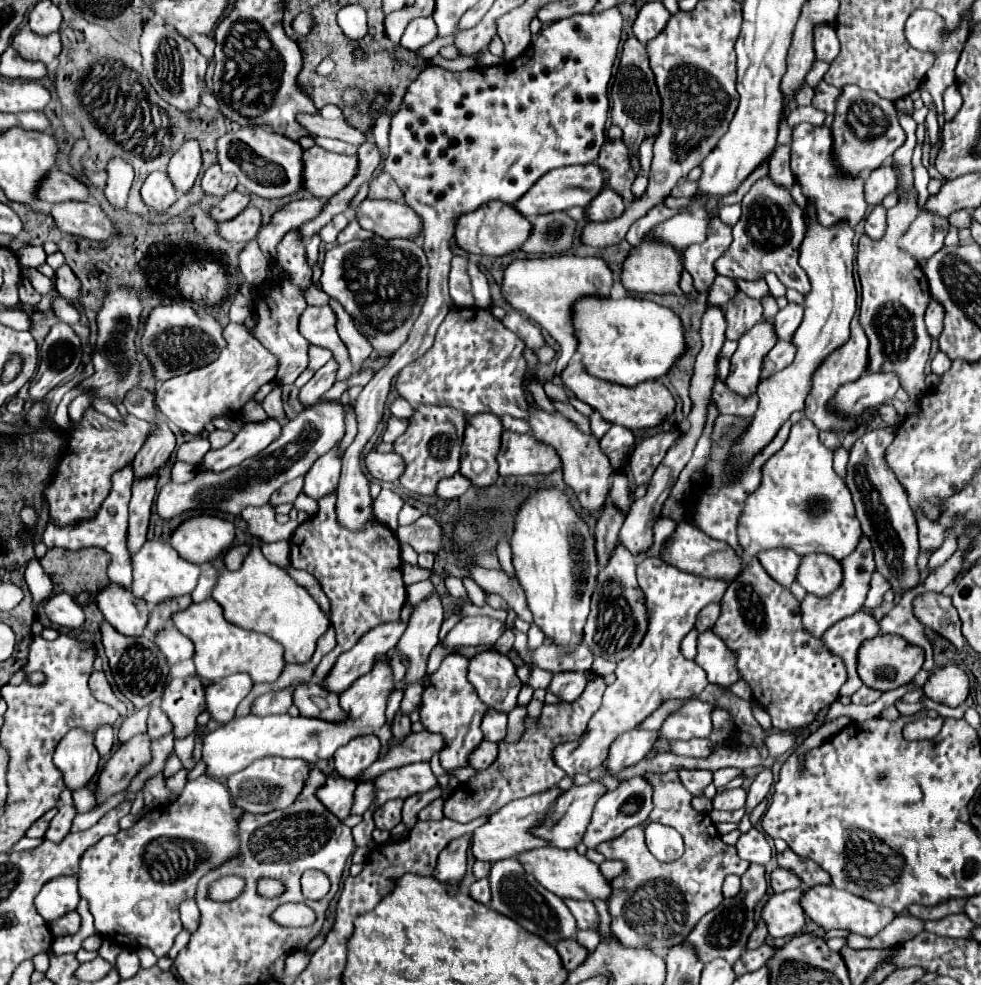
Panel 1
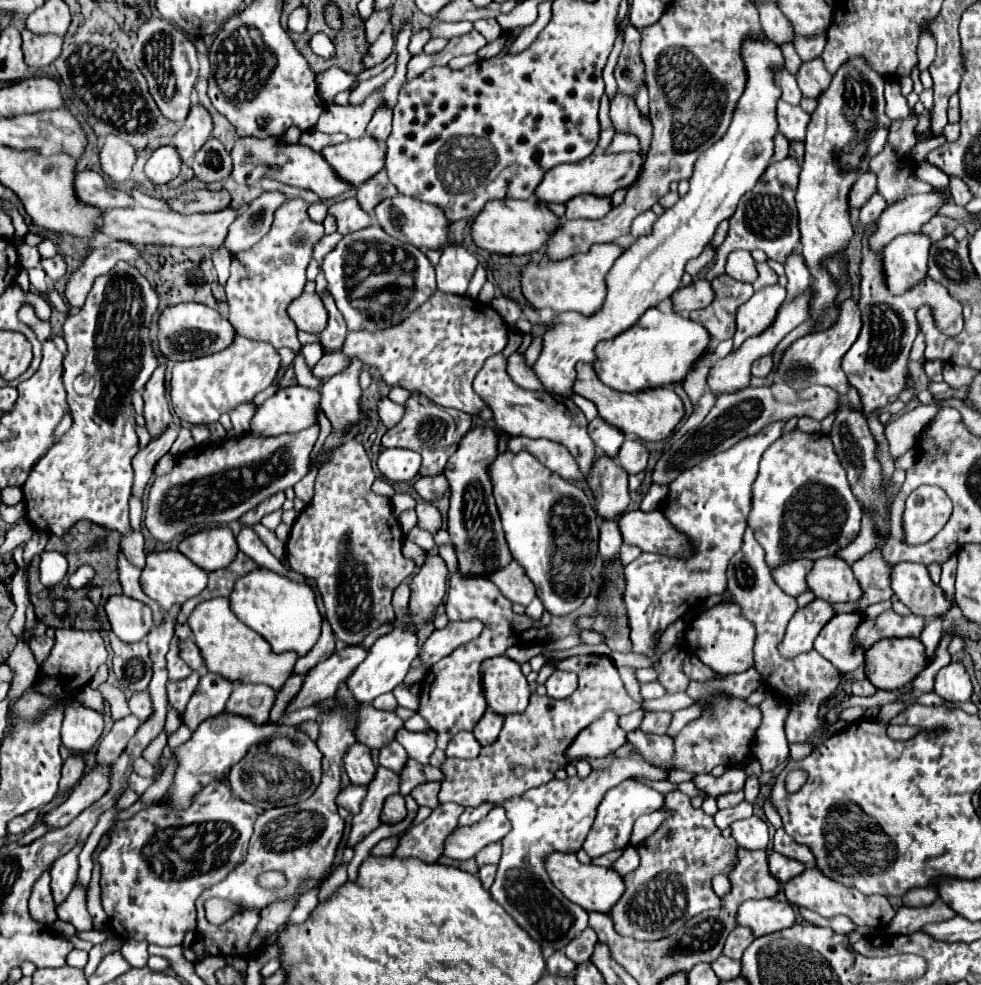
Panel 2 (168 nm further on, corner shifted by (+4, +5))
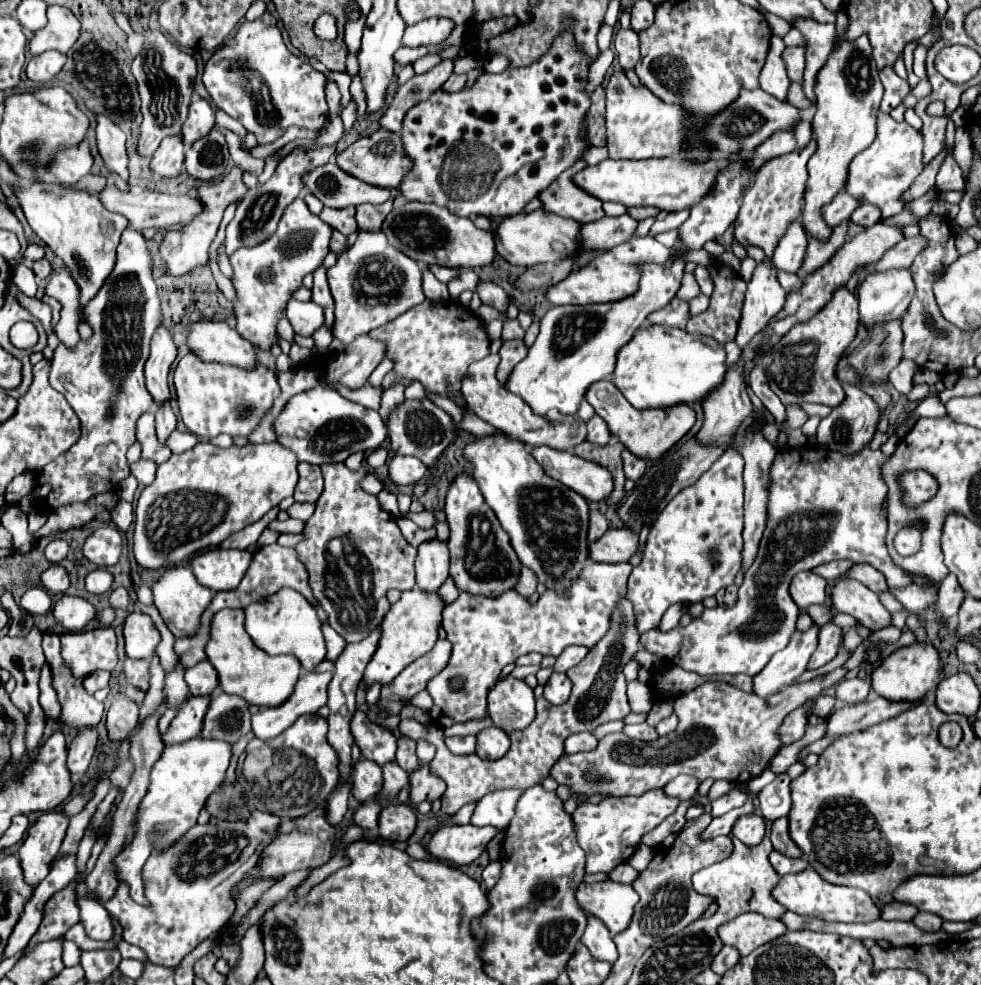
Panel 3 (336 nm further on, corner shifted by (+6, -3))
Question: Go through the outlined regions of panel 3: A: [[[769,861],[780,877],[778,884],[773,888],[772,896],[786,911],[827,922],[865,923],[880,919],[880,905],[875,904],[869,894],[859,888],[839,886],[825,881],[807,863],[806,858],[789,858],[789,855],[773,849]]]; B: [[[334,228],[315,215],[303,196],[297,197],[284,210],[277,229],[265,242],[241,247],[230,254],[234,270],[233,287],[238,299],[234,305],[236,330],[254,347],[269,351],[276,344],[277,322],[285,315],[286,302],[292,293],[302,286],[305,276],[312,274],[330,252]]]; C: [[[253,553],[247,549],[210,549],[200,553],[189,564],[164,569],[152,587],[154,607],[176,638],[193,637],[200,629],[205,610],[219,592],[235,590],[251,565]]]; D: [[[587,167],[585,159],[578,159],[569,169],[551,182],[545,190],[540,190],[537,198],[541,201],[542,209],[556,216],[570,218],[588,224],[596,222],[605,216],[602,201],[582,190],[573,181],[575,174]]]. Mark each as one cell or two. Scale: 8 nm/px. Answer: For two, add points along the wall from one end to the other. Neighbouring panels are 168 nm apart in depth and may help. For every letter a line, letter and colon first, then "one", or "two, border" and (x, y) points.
A: two, border (809, 865), (799, 871), (785, 873), (780, 877)
B: one
C: two, border (189, 564), (194, 577), (214, 594)
D: one

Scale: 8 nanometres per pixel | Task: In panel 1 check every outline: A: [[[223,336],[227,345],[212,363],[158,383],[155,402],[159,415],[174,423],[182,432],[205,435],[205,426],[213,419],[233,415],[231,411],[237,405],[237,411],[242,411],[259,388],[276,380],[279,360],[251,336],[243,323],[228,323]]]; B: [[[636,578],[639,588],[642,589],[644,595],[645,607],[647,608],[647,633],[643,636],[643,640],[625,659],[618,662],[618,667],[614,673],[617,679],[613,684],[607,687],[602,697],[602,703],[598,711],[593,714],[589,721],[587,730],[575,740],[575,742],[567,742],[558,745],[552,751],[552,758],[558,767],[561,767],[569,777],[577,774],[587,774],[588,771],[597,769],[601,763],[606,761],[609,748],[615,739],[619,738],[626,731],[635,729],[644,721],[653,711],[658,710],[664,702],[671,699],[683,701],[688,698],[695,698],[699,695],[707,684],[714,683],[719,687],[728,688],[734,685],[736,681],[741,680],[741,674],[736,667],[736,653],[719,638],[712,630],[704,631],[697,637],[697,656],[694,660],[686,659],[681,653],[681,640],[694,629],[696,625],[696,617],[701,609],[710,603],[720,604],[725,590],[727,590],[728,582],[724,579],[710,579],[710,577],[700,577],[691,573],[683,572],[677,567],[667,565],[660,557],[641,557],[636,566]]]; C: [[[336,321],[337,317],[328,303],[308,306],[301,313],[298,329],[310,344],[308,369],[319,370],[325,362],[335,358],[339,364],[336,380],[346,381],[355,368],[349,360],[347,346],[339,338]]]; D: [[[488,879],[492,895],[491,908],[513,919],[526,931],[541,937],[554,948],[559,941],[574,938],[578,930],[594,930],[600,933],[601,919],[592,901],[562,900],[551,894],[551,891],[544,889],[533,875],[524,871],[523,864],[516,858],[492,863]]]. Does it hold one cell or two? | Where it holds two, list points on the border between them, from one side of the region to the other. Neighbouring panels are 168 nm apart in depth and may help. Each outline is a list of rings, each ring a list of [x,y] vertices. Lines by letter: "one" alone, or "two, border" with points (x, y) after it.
A: one
B: two, border (693, 660), (704, 670), (706, 679), (709, 682)
C: two, border (310, 344), (324, 346), (333, 357)
D: two, border (564, 900), (564, 904), (575, 919), (578, 929)

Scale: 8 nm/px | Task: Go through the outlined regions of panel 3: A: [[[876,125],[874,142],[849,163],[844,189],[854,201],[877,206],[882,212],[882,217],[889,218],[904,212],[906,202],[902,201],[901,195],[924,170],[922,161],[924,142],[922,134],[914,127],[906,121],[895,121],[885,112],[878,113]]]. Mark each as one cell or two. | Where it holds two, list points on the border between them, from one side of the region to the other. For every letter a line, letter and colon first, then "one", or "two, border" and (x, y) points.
A: one

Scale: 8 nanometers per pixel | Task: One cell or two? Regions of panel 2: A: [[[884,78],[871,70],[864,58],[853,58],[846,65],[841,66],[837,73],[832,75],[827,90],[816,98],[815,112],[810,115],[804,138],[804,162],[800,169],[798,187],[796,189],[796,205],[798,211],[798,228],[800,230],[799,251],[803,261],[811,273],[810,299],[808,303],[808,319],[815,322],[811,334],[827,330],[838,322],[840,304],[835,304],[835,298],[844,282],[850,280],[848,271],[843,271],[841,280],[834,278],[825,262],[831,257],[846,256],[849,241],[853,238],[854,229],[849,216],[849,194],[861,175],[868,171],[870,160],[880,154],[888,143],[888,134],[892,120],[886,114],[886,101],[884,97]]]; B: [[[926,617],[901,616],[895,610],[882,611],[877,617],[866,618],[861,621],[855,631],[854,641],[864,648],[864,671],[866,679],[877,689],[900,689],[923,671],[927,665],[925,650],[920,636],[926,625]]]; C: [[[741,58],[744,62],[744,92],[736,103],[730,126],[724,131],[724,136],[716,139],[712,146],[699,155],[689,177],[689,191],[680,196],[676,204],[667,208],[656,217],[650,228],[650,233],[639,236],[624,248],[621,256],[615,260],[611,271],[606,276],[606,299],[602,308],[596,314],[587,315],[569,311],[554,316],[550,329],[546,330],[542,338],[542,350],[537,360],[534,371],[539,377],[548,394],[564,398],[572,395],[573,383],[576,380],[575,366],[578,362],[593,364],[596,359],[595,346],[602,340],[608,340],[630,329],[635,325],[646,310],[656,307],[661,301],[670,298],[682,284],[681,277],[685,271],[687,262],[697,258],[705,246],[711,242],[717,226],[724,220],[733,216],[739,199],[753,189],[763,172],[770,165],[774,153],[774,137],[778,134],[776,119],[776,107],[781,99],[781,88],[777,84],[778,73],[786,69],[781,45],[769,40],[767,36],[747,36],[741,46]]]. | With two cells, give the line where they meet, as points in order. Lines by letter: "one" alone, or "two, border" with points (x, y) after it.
A: one
B: two, border (919, 639), (910, 636), (882, 637), (864, 649)
C: one

